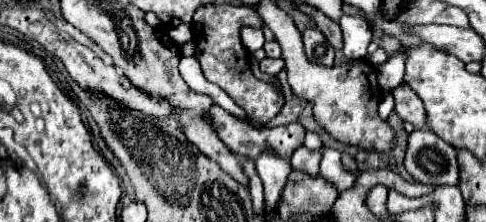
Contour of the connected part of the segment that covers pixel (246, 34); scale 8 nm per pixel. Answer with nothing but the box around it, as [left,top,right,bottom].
[241,29,265,51]

